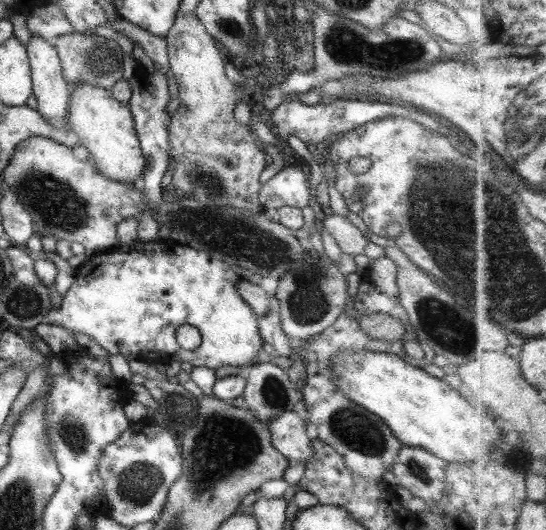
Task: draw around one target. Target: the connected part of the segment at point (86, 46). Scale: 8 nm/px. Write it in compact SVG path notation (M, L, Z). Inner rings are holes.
M76 32L58 36L50 42L60 59L61 74L68 86L76 87L79 83L85 83L110 90L118 80L122 80L123 52L116 42L96 34L84 35Z

